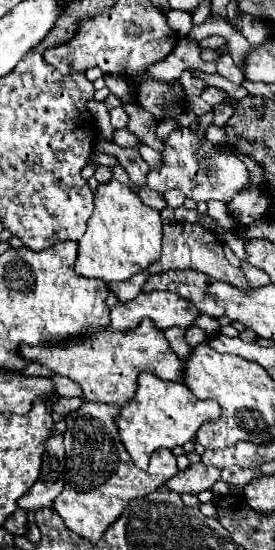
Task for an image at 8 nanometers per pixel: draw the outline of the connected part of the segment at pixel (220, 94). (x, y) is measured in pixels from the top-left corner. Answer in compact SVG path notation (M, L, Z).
M207 86L207 88L201 92L201 98L203 98L207 104L211 104L211 106L219 104L219 100L231 100L233 104L237 102L236 99L230 97L224 90L215 88L215 86Z

